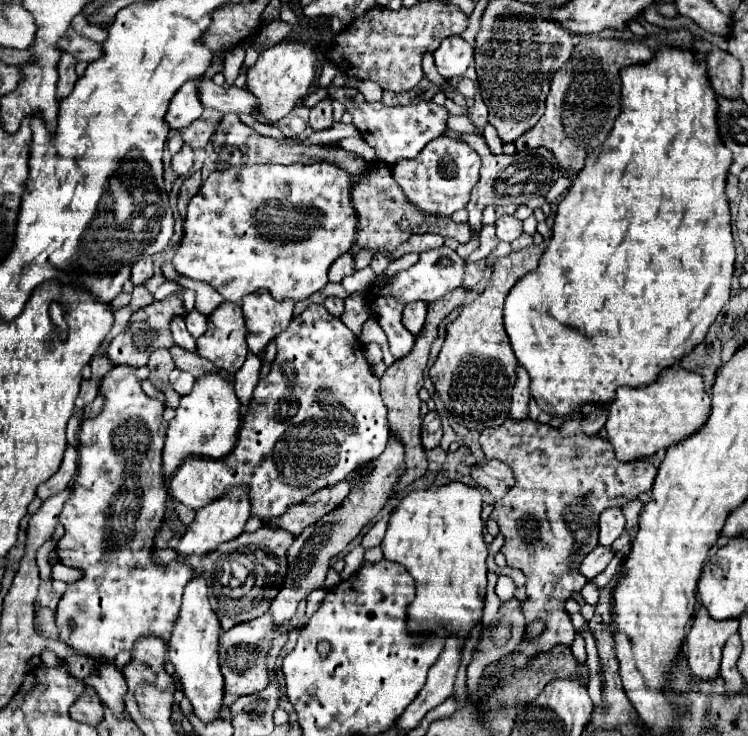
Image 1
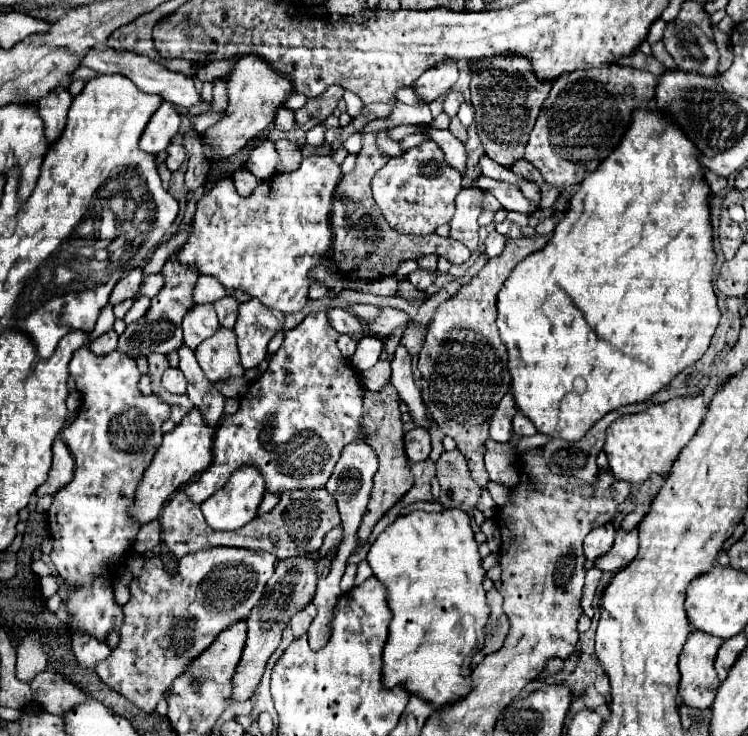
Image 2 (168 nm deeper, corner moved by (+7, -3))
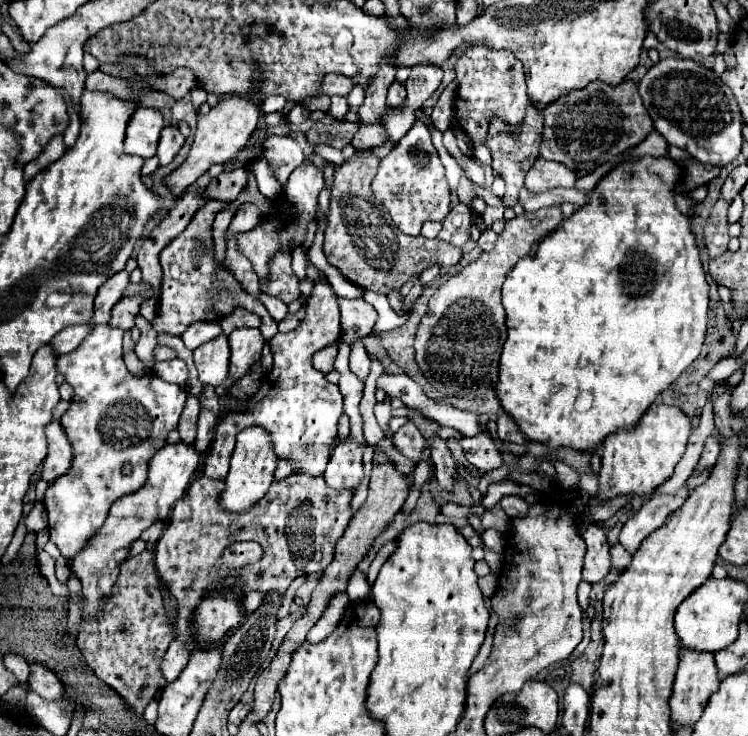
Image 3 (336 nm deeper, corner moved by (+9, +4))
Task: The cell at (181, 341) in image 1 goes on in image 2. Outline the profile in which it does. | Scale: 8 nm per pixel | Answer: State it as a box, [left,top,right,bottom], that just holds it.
[179,345,225,427]

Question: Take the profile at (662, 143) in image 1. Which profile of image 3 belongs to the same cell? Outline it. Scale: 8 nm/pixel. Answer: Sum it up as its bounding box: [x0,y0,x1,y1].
[497,154,709,452]

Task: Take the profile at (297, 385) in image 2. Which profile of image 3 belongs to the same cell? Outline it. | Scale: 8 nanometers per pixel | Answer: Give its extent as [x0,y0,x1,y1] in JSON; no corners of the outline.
[203,282,343,480]

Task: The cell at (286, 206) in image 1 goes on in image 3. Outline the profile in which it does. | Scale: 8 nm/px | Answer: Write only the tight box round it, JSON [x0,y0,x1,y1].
[235,158,325,284]

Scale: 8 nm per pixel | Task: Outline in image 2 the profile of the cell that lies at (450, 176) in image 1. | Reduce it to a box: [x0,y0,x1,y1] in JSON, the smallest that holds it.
[371,141,463,235]

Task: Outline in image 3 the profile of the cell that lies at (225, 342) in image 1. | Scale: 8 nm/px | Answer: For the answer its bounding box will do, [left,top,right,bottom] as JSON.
[193,334,229,386]

